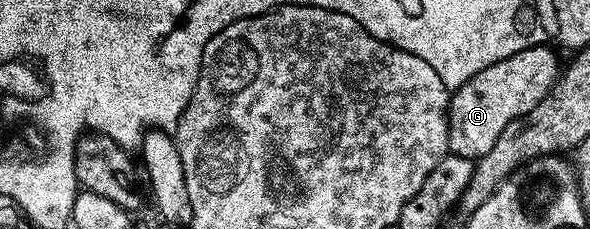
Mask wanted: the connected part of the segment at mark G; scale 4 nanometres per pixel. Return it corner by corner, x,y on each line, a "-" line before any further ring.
553,46
529,47
520,53
512,53
504,61
482,66
480,73
464,85
453,88
448,99
448,141
449,154
477,161
496,145
496,137
513,119
536,109
540,101
554,88
560,74
559,52

